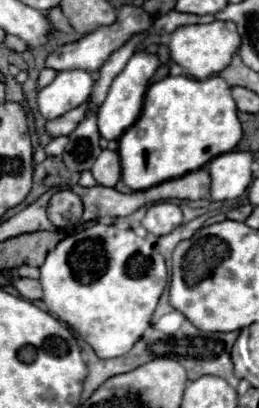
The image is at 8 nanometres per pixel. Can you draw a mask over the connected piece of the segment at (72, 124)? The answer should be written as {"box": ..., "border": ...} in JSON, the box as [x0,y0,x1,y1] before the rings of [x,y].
{"box":[46,103,88,137],"border":[[[88,103],[64,113],[62,117],[58,119],[52,119],[46,123],[46,133],[52,135],[52,137],[60,137],[60,135],[68,135],[76,129],[76,125],[80,123],[80,119],[84,119],[84,111],[88,109]]]}

